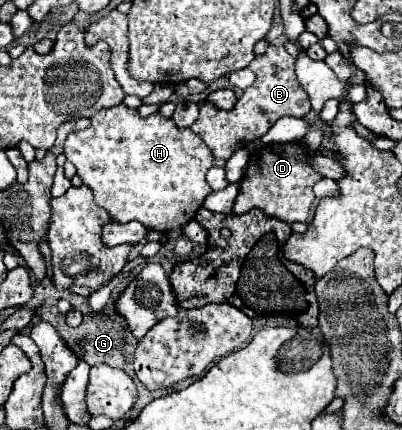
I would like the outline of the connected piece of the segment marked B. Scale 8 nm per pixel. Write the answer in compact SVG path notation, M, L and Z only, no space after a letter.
M269 46L263 56L249 64L249 68L257 76L255 84L243 92L233 110L225 112L213 102L203 102L199 106L199 118L191 124L191 130L211 148L215 158L231 158L235 150L261 138L281 116L303 118L311 110L309 96L295 76L295 58L285 50L285 46Z

